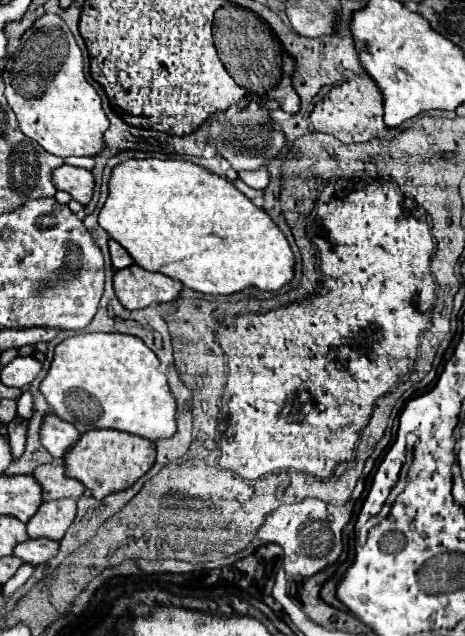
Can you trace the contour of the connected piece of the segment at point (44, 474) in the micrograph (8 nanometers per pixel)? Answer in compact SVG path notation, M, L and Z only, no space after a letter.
M51 462L37 466L33 472L35 480L43 486L43 500L53 502L61 498L79 498L85 494L85 486L65 474L63 462Z

